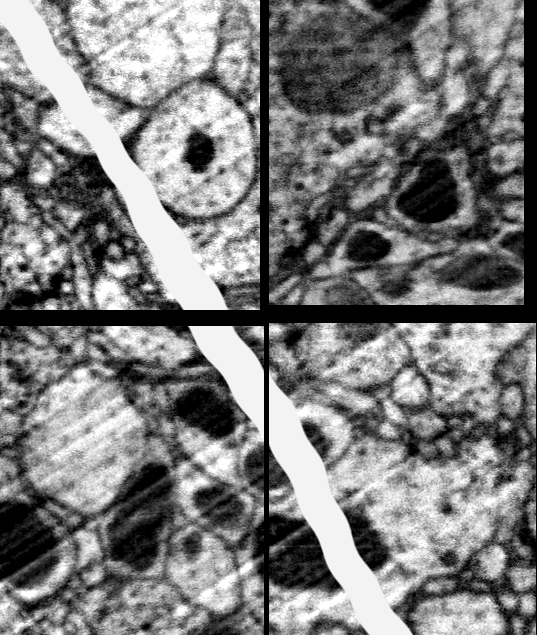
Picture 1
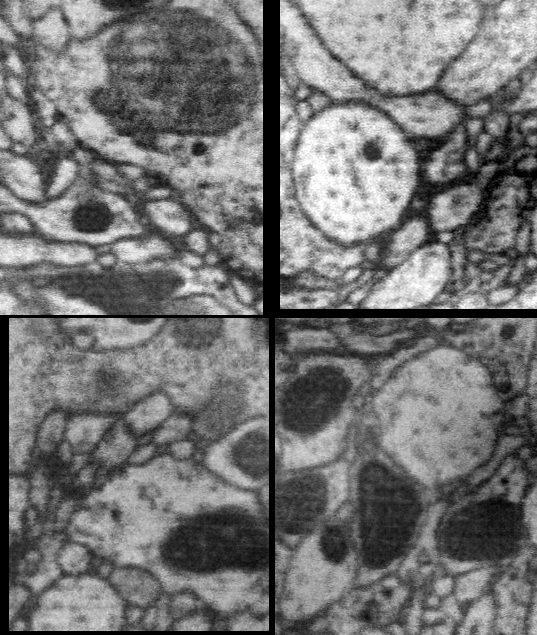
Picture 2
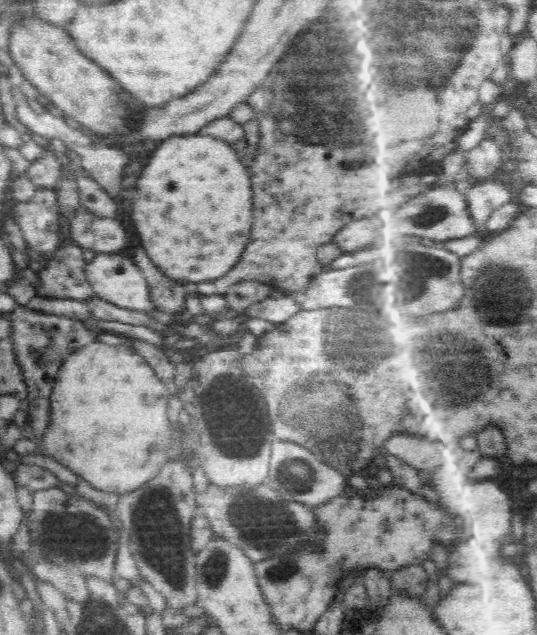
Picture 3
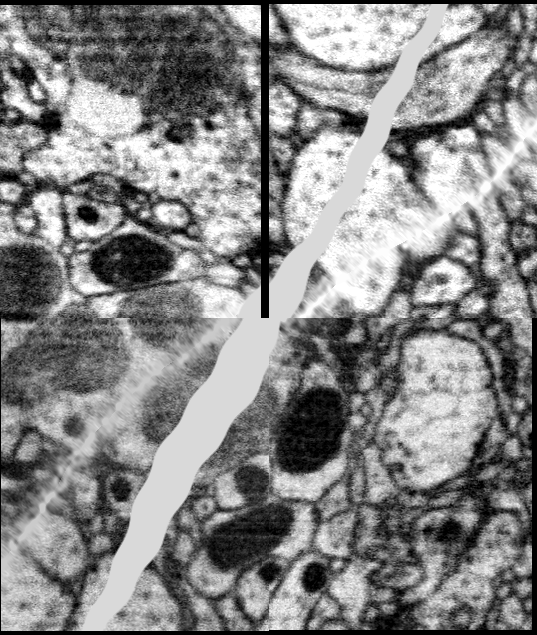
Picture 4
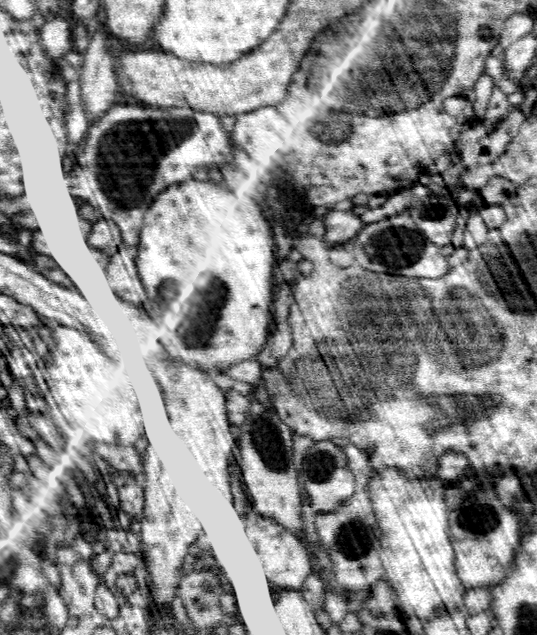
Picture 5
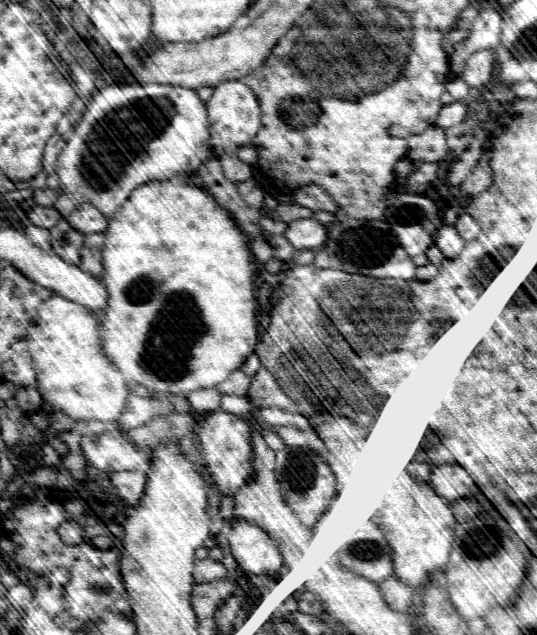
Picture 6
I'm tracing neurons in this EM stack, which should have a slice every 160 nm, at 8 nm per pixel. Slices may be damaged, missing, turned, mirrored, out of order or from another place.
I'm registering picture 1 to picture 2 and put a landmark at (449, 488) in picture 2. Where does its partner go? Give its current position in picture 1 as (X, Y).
(71, 506)

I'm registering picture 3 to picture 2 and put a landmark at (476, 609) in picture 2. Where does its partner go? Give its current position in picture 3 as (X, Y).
(68, 619)

